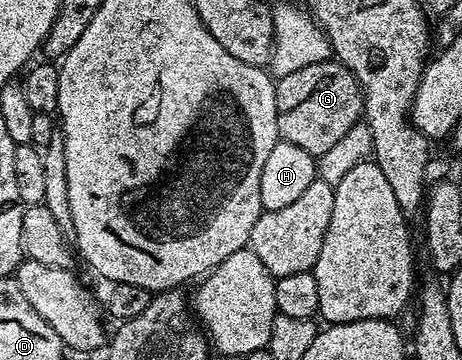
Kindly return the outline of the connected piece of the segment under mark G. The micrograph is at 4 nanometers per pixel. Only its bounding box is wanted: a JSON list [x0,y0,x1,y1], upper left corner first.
[276,59,364,158]

